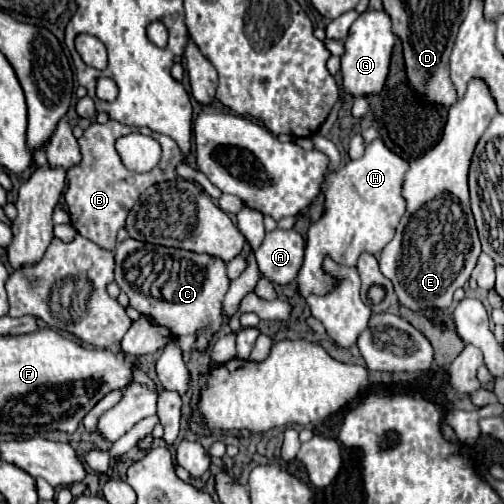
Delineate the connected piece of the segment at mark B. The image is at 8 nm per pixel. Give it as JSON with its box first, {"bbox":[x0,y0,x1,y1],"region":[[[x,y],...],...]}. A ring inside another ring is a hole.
{"bbox":[65,121,185,251],"region":[[[107,121],[105,125],[101,123],[93,123],[89,129],[85,129],[83,137],[79,139],[79,147],[81,147],[81,161],[73,167],[69,167],[67,171],[67,191],[65,191],[65,203],[71,215],[71,225],[75,227],[75,231],[83,237],[87,237],[89,241],[97,243],[99,247],[105,247],[107,251],[113,251],[117,245],[117,231],[125,225],[127,213],[133,209],[135,201],[139,199],[139,195],[155,185],[155,183],[163,183],[163,181],[171,181],[175,179],[175,169],[177,165],[181,165],[185,161],[183,151],[179,149],[179,145],[161,133],[155,133],[147,127],[127,127],[121,125],[117,121]],[[133,131],[139,131],[143,135],[151,135],[159,141],[163,155],[157,167],[153,167],[147,173],[133,173],[129,171],[117,149],[115,149],[115,141],[123,135],[129,135]]]}

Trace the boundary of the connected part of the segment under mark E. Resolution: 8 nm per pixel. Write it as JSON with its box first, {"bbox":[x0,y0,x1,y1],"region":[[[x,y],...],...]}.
{"bbox":[379,79,497,311],"region":[[[471,79],[465,95],[447,107],[447,121],[437,145],[409,161],[411,167],[403,179],[407,211],[401,217],[395,237],[381,251],[379,265],[381,273],[393,281],[399,303],[413,311],[425,307],[449,309],[455,289],[469,281],[477,263],[481,243],[469,207],[467,171],[473,149],[495,113],[497,105],[487,83]]]}

